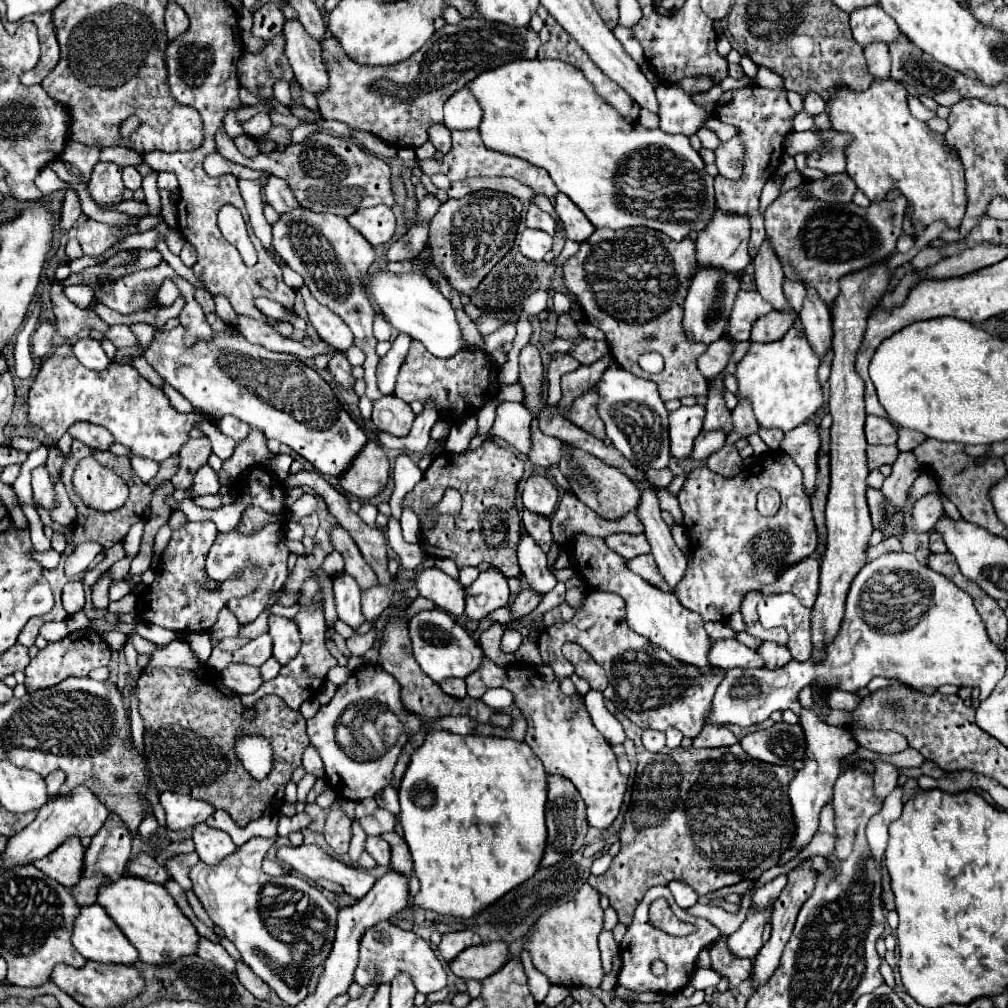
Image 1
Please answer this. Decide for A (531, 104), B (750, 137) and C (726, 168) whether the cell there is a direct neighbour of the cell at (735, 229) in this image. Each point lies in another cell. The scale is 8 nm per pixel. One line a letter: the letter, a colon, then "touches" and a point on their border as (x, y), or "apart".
A: touches (708, 220)
B: touches (749, 225)
C: apart

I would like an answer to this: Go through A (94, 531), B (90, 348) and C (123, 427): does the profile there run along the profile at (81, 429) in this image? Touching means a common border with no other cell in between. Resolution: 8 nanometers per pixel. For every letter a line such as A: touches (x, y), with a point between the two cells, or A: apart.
A: touches (90, 446)
B: apart
C: touches (93, 424)

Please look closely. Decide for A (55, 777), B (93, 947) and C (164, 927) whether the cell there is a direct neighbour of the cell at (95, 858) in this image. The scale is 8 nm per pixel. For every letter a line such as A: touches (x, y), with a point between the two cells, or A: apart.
A: apart
B: touches (88, 904)
C: touches (103, 883)

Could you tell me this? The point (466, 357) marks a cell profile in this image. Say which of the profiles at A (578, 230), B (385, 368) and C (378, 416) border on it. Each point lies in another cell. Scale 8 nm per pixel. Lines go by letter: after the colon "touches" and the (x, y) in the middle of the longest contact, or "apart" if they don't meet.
A: apart
B: touches (400, 366)
C: touches (400, 399)

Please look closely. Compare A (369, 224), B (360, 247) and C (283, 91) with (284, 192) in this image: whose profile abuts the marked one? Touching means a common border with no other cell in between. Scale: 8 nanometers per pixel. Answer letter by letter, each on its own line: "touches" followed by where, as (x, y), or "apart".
A: apart
B: touches (288, 210)
C: apart

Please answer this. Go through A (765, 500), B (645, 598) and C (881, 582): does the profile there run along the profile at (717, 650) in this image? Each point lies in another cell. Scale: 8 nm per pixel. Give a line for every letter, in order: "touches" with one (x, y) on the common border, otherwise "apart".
A: apart
B: touches (707, 654)
C: touches (745, 668)

